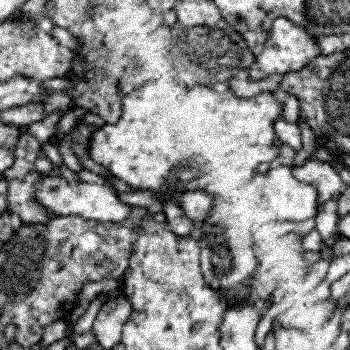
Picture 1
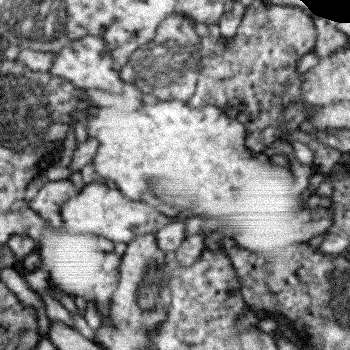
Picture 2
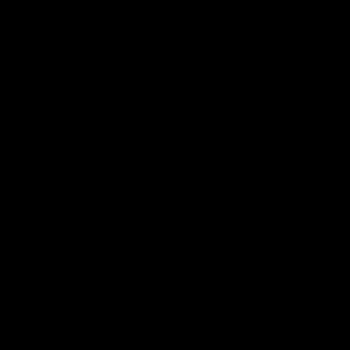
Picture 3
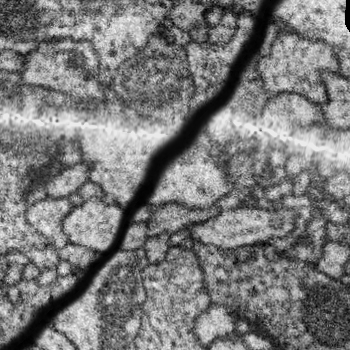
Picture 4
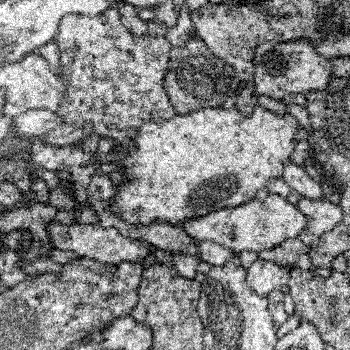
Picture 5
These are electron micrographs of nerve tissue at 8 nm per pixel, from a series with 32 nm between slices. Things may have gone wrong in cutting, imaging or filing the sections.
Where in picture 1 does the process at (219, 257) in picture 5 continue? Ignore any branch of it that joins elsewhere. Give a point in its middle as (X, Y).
(196, 205)

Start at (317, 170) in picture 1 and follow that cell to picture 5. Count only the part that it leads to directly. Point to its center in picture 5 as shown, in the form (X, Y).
(321, 217)

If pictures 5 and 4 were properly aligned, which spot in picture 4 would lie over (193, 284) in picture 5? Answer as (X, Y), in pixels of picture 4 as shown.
(148, 270)

